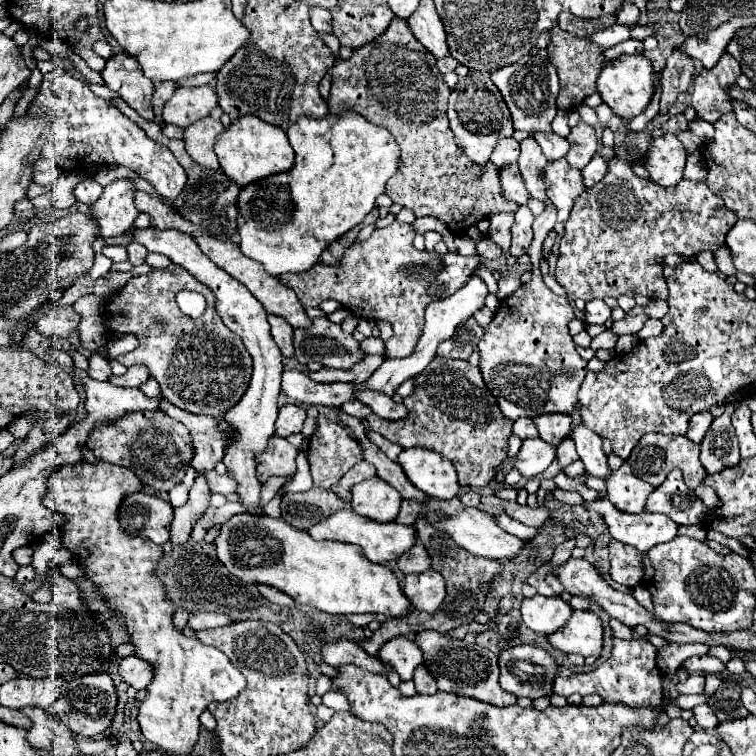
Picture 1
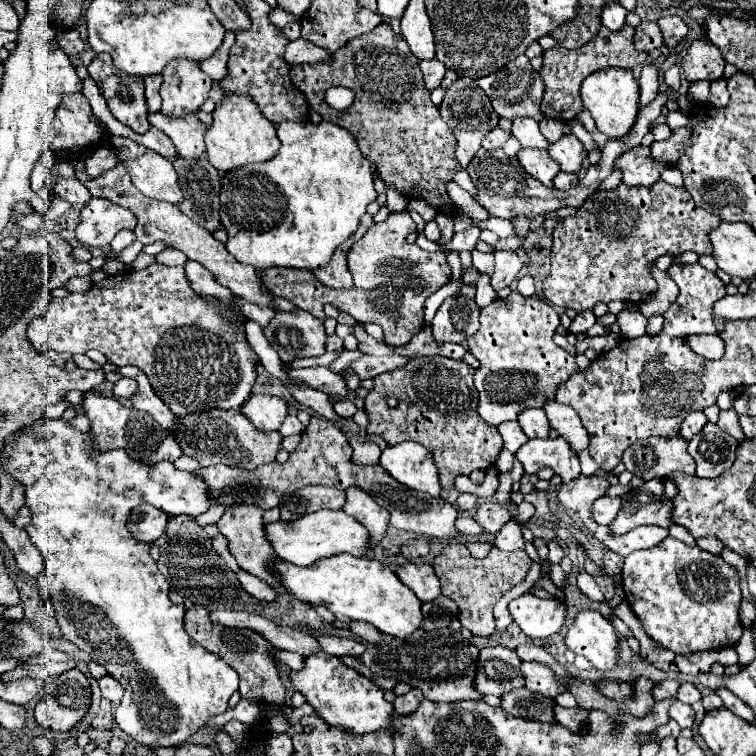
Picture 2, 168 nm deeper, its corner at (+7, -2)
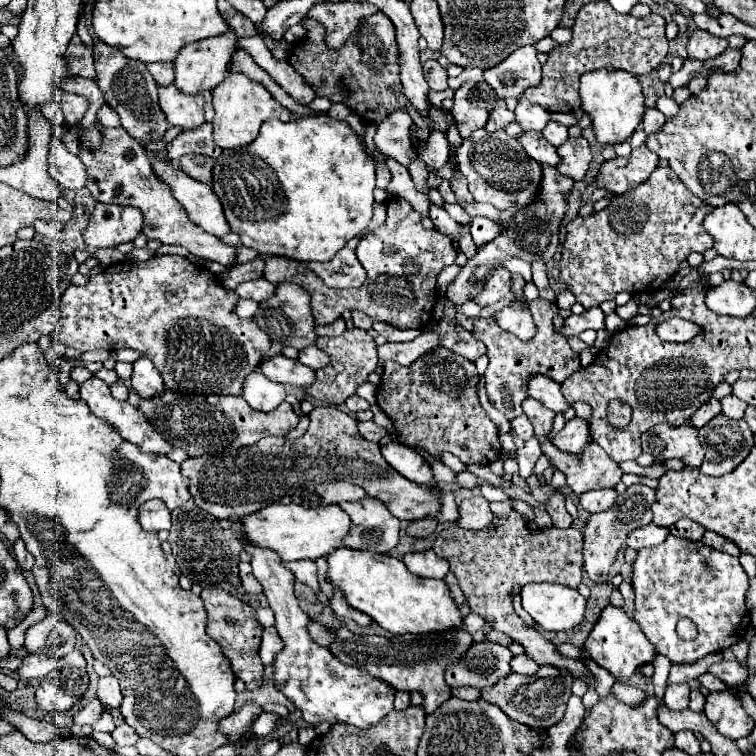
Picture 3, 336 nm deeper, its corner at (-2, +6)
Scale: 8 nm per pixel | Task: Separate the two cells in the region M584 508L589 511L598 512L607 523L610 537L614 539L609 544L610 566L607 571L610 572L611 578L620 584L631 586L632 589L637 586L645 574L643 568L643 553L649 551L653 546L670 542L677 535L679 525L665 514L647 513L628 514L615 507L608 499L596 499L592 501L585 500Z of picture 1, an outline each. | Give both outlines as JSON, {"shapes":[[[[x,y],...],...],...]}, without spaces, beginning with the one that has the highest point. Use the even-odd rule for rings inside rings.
{"shapes":[[[[608,499],[585,500],[584,508],[598,512],[607,523],[610,537],[644,553],[657,546],[670,542],[677,535],[679,525],[665,514],[628,514],[615,507]]],[[[614,539],[609,544],[609,553],[610,566],[606,570],[610,572],[611,578],[615,582],[635,588],[645,574],[643,553]]]]}

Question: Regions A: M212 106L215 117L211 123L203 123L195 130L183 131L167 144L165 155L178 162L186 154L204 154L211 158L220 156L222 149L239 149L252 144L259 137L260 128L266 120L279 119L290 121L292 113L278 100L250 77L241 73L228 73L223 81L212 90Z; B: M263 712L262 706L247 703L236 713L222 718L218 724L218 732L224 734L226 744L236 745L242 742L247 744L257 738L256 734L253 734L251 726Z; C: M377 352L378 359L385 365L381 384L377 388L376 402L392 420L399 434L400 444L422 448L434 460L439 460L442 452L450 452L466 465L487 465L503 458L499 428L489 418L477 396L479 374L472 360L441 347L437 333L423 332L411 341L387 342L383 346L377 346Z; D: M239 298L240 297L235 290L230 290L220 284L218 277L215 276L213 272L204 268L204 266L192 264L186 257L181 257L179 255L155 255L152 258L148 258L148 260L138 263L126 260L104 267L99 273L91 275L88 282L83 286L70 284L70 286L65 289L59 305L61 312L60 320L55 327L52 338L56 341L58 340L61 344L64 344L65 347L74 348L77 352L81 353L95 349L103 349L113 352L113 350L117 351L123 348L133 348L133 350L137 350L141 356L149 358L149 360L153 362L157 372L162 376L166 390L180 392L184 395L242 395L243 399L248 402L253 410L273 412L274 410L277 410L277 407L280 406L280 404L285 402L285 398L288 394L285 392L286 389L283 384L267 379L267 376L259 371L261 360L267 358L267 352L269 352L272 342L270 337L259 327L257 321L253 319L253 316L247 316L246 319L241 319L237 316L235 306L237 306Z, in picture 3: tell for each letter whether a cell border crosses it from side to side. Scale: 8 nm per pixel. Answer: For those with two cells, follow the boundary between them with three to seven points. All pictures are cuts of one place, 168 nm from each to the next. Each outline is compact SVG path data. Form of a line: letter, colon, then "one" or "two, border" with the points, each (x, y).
A: two, border (212, 124), (212, 138), (221, 149)
B: one
C: two, border (439, 345), (423, 353), (408, 365), (401, 365), (391, 360), (385, 363)
D: two, border (258, 370), (252, 372), (244, 380), (242, 394)

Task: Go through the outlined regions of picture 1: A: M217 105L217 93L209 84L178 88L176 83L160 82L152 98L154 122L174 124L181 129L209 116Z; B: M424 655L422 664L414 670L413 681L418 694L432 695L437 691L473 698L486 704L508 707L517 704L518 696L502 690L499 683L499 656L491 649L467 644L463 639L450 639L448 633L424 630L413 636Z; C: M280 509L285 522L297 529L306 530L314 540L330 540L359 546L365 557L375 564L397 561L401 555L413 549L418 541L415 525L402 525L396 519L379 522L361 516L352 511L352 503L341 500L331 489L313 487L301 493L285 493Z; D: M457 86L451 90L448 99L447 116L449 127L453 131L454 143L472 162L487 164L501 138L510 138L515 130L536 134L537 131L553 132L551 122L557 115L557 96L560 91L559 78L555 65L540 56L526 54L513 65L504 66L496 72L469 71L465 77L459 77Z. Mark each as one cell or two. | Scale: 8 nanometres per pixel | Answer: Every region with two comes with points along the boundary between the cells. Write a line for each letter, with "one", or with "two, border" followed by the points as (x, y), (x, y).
A: two, border (177, 87), (162, 107), (161, 118), (164, 122)
B: two, border (422, 663), (436, 680), (438, 690)
C: two, border (351, 510), (341, 509), (312, 525), (306, 531)
D: two, border (492, 73), (490, 76), (492, 82), (506, 103), (512, 125), (515, 129)

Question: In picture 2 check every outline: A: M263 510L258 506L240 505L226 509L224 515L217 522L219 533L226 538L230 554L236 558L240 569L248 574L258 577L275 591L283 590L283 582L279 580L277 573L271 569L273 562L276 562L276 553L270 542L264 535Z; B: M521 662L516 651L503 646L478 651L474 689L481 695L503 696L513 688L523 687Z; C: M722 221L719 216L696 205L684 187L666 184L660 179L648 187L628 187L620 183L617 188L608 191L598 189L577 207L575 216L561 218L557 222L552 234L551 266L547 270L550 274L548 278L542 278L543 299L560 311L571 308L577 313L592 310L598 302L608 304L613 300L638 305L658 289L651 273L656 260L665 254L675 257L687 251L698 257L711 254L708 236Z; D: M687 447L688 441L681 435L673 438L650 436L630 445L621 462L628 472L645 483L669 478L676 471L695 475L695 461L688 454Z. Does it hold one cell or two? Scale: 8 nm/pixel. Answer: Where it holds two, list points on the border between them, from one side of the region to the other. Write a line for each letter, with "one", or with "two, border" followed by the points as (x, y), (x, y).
A: one
B: one
C: one
D: one

